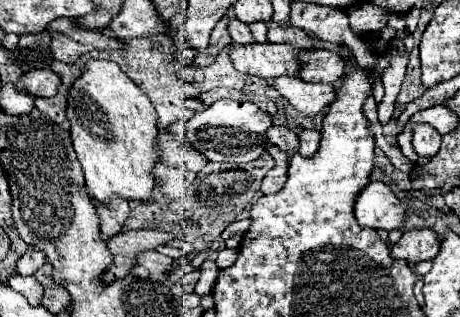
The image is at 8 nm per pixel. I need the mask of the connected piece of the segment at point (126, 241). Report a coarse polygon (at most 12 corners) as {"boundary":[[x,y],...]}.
{"boundary":[[126,230],[108,240],[114,256],[102,276],[114,282],[130,274],[138,254],[174,236],[162,230]]}

